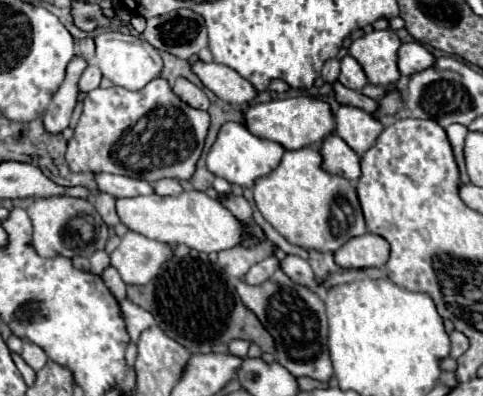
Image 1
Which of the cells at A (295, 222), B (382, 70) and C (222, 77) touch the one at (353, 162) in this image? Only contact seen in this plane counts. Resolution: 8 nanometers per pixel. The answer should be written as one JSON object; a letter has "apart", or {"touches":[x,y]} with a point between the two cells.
{"A":{"touches":[331,172]},"B":"apart","C":"apart"}

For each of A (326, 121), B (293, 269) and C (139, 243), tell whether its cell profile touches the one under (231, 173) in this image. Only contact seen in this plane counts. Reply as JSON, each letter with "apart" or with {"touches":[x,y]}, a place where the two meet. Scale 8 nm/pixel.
{"A":{"touches":[262,138]},"B":"apart","C":"apart"}

